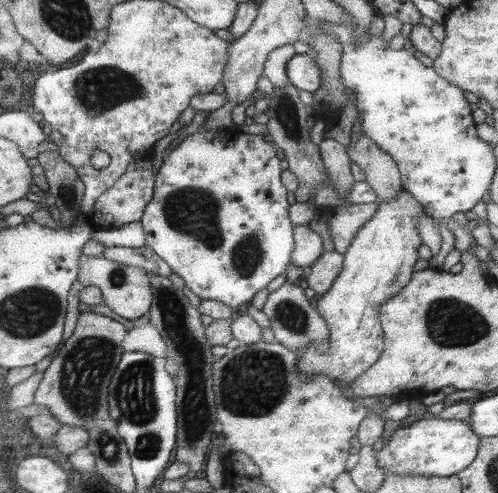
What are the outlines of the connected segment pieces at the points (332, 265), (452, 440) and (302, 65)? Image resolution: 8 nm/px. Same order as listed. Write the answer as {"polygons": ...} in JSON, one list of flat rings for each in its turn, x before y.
{"polygons":[[[336,250,327,251,306,273,305,280,315,292,324,295,331,290,333,283,344,267,344,255]],[[421,418,407,427,398,428,376,455,379,467,393,475,450,477,473,464,481,444,482,438,471,429,469,420]],[[309,54,296,55,289,64,290,83,297,89,317,95,322,87,322,71]]]}

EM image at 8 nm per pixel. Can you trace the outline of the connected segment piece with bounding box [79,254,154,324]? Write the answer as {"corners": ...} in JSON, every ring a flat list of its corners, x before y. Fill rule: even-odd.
{"corners":[[83,255,81,258,81,274,79,280,87,285,97,286,103,293,106,306,117,315,136,322,151,310,154,300,151,277,143,267,129,266,127,263,115,262,105,256,95,257]]}

